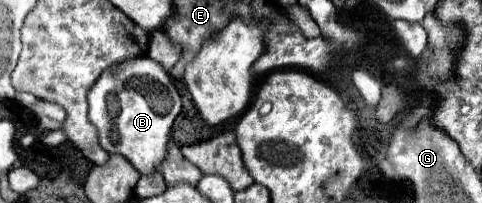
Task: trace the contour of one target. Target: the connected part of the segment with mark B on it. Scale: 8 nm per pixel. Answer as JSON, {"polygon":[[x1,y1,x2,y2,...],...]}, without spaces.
{"polygon":[[147,55,105,69,89,95,89,121,99,131,99,143,109,155,123,155,139,175,155,173,167,157,171,125,181,111,181,97,161,63]]}

